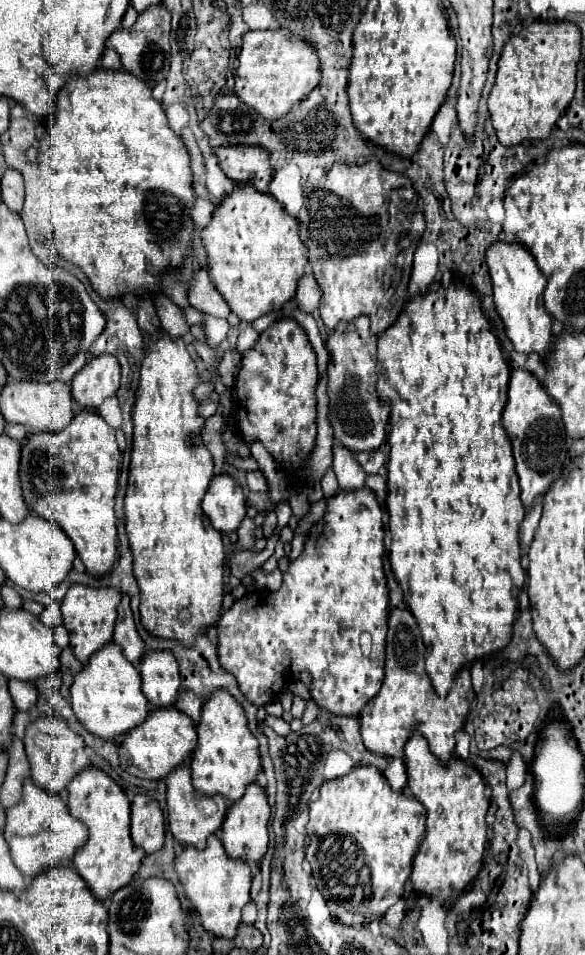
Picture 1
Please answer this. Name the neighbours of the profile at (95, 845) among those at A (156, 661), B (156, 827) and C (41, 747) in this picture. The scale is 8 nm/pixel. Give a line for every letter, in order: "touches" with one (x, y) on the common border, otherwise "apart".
A: apart
B: touches (130, 833)
C: touches (76, 774)

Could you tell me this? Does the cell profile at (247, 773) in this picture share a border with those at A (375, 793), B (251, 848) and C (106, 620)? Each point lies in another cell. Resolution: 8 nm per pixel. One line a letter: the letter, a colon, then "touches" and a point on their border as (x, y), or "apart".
A: apart
B: touches (244, 792)
C: apart

